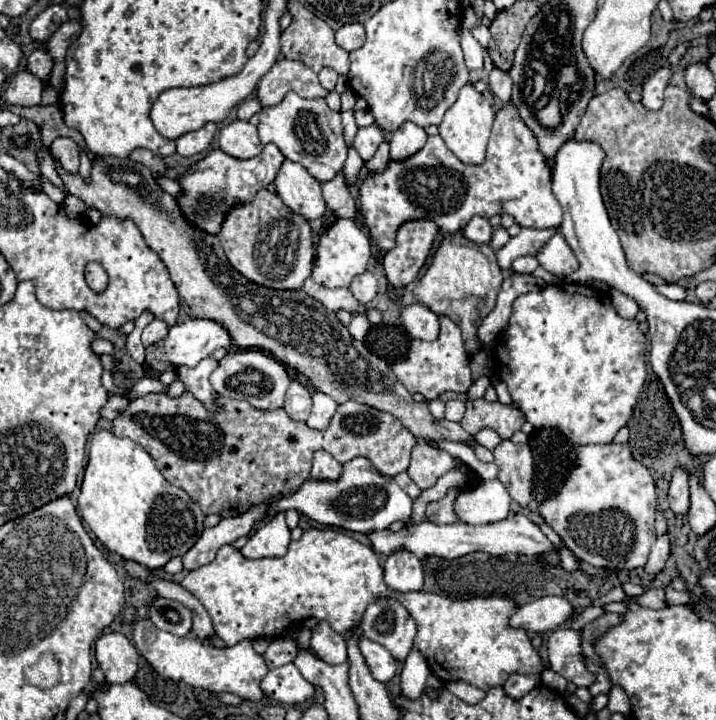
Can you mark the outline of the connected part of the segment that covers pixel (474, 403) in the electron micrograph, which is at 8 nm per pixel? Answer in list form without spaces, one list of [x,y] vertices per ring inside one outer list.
[[[484,397],[466,401],[466,415],[460,421],[460,425],[468,433],[476,433],[488,427],[488,429],[494,429],[502,439],[510,439],[516,431],[522,429],[524,423],[526,423],[526,417],[518,407],[502,405],[500,401],[490,403]]]

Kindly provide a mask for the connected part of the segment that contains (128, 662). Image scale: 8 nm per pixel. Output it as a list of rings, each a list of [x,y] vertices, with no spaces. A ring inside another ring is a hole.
[[[116,631],[104,633],[96,639],[94,649],[106,683],[128,683],[134,679],[138,671],[138,651],[126,635]]]

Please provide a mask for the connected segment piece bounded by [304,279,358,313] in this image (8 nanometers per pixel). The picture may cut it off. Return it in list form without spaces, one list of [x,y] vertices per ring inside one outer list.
[[[306,279],[304,291],[310,297],[314,297],[316,301],[320,301],[328,311],[346,309],[346,311],[354,313],[358,309],[358,301],[354,299],[350,289],[326,289],[322,285],[316,285],[312,279]]]

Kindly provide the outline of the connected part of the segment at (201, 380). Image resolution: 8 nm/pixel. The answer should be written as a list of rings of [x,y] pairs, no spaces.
[[[202,359],[196,367],[176,367],[176,375],[184,383],[186,391],[192,393],[210,413],[218,413],[218,405],[214,403],[214,397],[218,393],[208,381],[210,373],[216,367],[218,367],[216,359]]]

